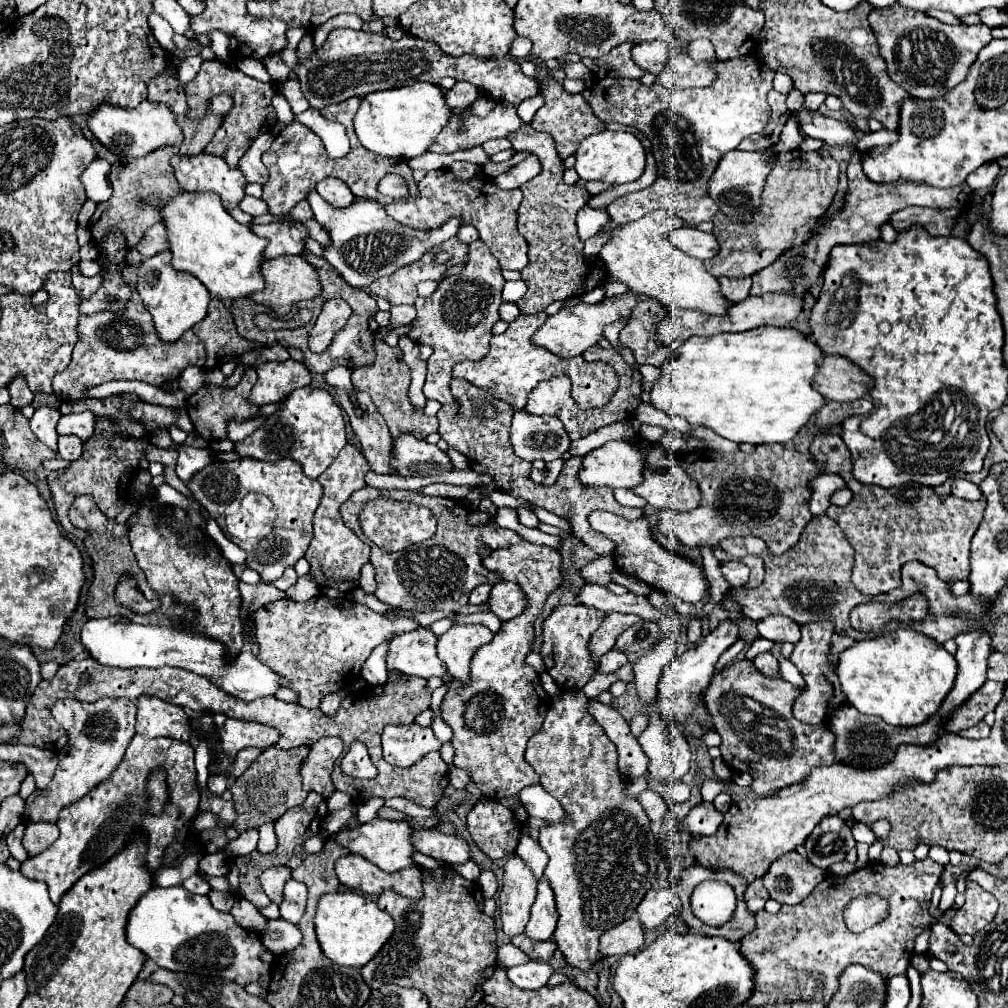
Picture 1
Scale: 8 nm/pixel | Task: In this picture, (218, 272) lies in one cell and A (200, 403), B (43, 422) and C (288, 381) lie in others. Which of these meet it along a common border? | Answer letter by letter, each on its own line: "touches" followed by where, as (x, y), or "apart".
A: apart
B: apart
C: apart

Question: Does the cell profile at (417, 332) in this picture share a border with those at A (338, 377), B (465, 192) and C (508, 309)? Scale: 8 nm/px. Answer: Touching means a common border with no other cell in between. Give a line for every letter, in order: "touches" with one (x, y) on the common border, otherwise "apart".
A: apart
B: touches (491, 253)
C: touches (498, 310)

